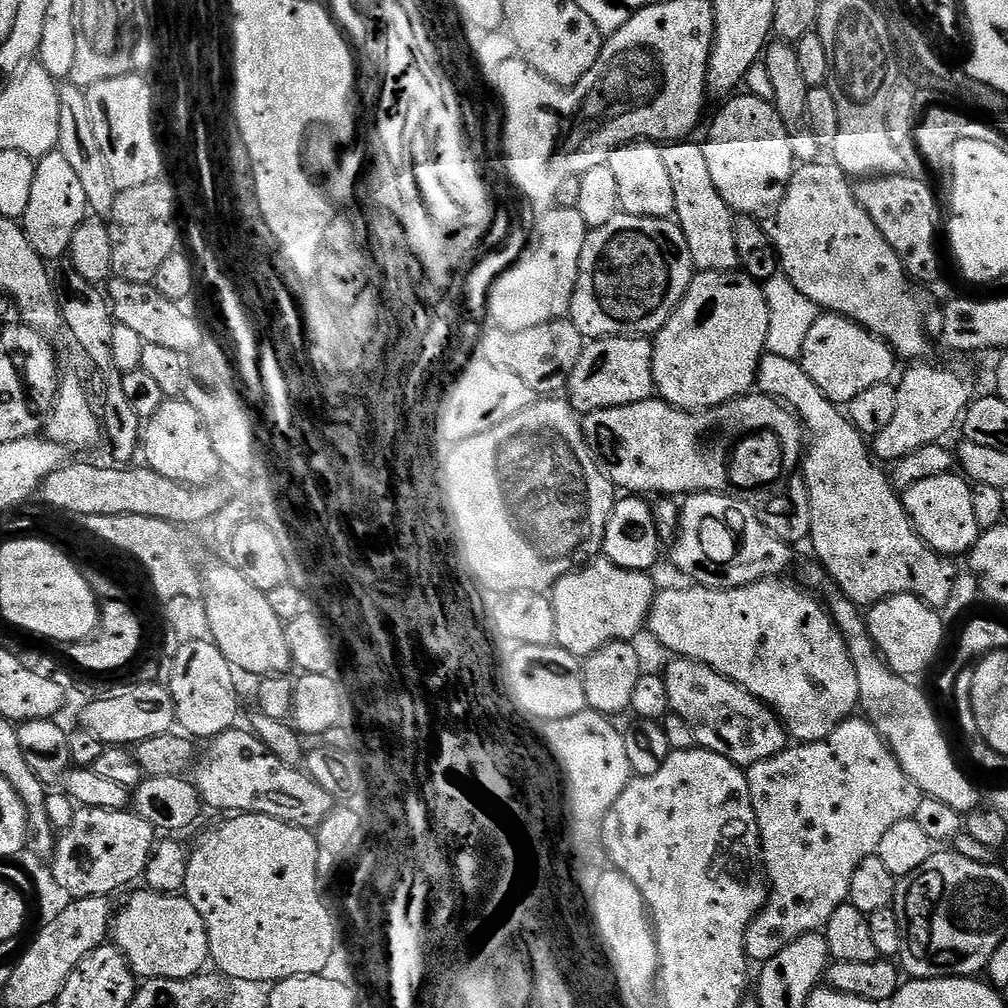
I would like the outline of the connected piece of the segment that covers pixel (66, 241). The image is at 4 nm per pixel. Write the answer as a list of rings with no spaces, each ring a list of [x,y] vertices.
[[[57,150],[39,157],[34,170],[34,187],[30,190],[30,206],[26,206],[26,214],[22,217],[28,245],[45,258],[60,256],[63,252],[65,255],[72,247],[78,226],[89,212],[85,187],[62,153]]]

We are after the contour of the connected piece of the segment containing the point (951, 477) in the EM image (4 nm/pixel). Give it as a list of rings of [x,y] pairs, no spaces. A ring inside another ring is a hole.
[[[949,474],[925,478],[914,486],[903,489],[902,499],[916,533],[941,556],[963,557],[972,551],[982,529],[974,518],[974,502],[970,499],[972,484],[963,475]]]

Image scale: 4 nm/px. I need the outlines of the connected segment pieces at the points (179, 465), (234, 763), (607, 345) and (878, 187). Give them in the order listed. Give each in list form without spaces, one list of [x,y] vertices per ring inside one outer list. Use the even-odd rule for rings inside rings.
[[[182,398],[165,399],[162,407],[153,416],[147,417],[142,428],[140,448],[147,467],[192,487],[207,487],[215,483],[224,468],[200,412]]]
[[[237,726],[218,734],[207,741],[205,750],[194,764],[194,783],[200,792],[201,801],[224,814],[255,814],[278,818],[299,828],[315,830],[332,813],[334,797],[318,782],[314,782],[307,771],[291,768],[270,754],[267,746],[256,737],[256,733]]]
[[[606,336],[585,343],[578,366],[574,366],[566,385],[566,396],[573,409],[587,414],[653,399],[656,383],[652,369],[652,346],[651,339],[630,336]]]
[[[909,174],[877,176],[863,181],[856,188],[856,198],[870,214],[874,226],[890,242],[904,264],[904,270],[913,281],[936,280],[940,276],[940,256],[936,253],[936,227],[941,227],[940,208],[936,196],[924,180],[915,180]]]

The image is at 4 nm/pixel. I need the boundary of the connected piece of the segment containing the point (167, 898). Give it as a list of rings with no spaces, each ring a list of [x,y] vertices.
[[[136,892],[124,905],[119,905],[110,929],[111,939],[128,959],[137,977],[144,980],[185,980],[199,976],[209,963],[206,926],[183,894]]]

